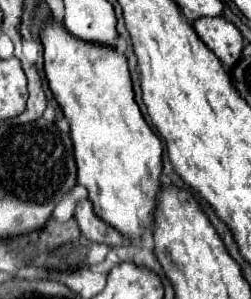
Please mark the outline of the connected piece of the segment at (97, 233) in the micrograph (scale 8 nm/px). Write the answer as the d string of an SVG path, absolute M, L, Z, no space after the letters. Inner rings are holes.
M80 199L74 209L76 223L80 227L80 233L84 239L92 243L106 243L106 245L124 245L126 239L110 225L106 225L102 219L98 219L92 211L92 203L88 199Z

